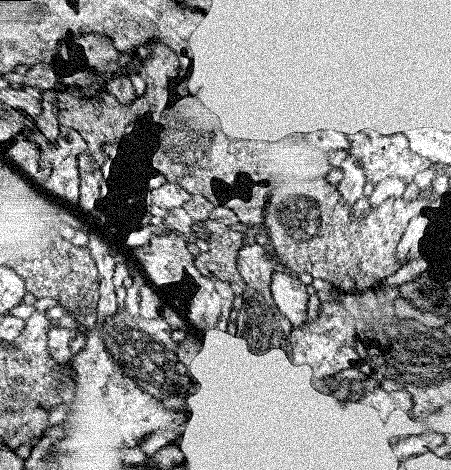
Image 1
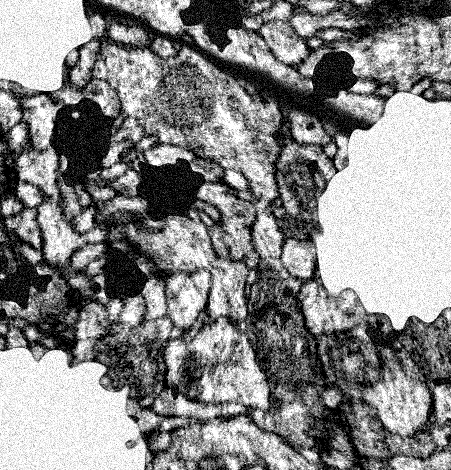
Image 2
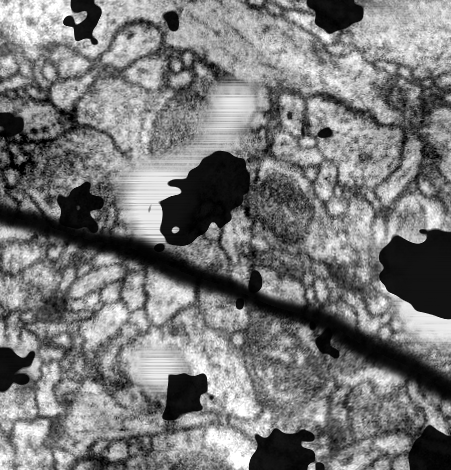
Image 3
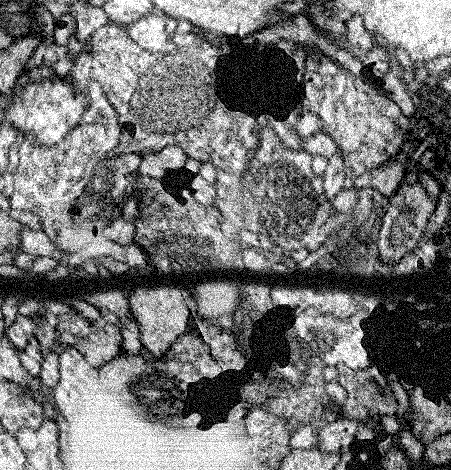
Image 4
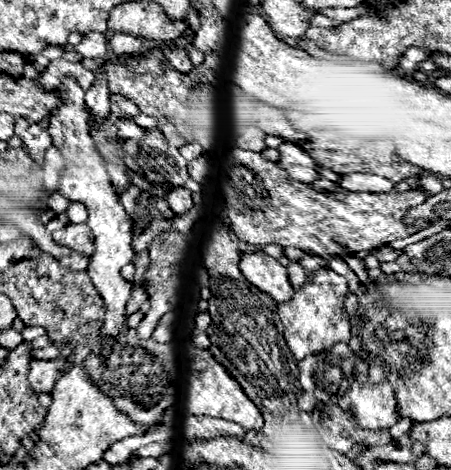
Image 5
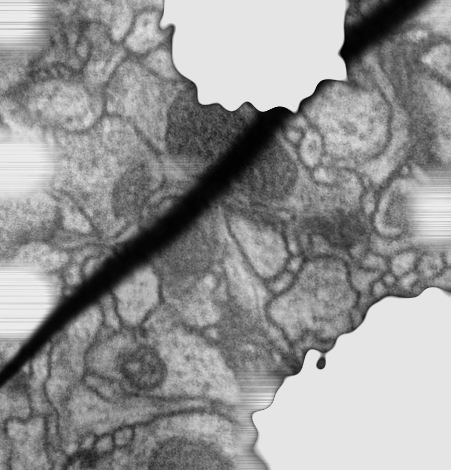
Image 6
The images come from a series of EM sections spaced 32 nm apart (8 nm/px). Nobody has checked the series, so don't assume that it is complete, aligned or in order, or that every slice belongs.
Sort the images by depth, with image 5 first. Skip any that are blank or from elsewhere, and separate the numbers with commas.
5, 1, 2, 3, 6, 4

